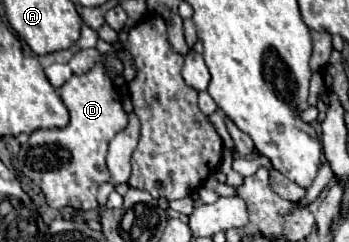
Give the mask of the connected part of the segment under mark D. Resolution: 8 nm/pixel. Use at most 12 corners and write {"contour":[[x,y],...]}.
{"contour":[[101,62],[59,88],[65,128],[35,130],[19,170],[51,208],[95,210],[127,114]]}

